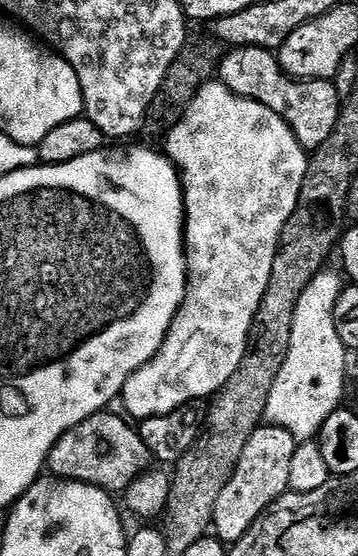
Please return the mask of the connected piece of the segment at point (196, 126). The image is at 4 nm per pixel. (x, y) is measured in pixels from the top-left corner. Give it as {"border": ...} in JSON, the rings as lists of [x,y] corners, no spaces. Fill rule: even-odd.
{"border":[[[221,82],[204,84],[191,97],[186,107],[182,109],[181,115],[183,117],[172,126],[171,133],[167,136],[165,155],[181,173],[181,183],[183,185],[187,292],[183,296],[183,305],[177,310],[171,328],[167,331],[165,339],[163,339],[161,350],[149,363],[138,368],[125,382],[121,393],[121,404],[127,407],[128,413],[126,412],[126,415],[135,422],[148,420],[161,414],[169,414],[173,410],[184,408],[186,404],[192,402],[203,402],[203,399],[206,401],[208,398],[214,397],[215,393],[225,386],[225,382],[229,382],[229,378],[233,378],[237,366],[241,366],[241,362],[247,353],[249,341],[252,339],[251,327],[255,321],[257,310],[265,298],[265,290],[269,286],[269,274],[273,274],[273,258],[279,249],[279,239],[285,230],[285,222],[289,222],[293,210],[297,210],[301,186],[305,182],[305,174],[307,173],[308,149],[302,148],[297,142],[291,127],[280,116],[273,114],[273,110],[269,110],[269,106],[261,106],[261,102],[250,100],[244,96],[235,96],[233,90],[229,90]]]}

